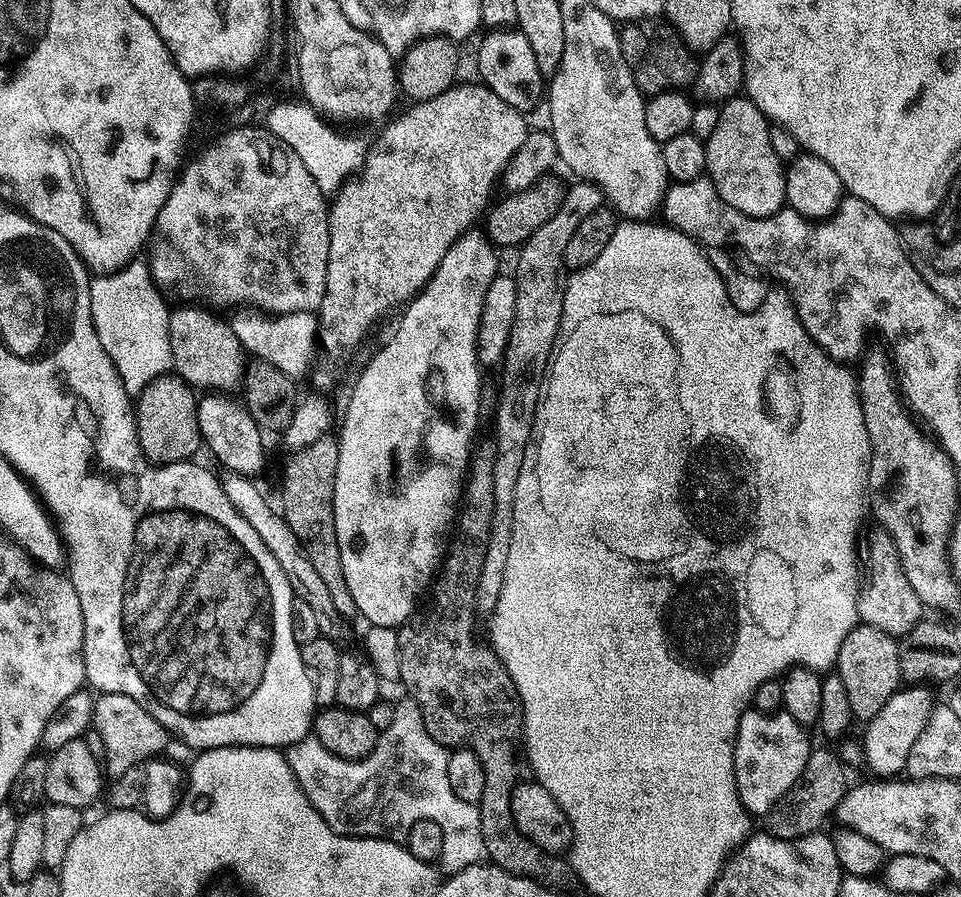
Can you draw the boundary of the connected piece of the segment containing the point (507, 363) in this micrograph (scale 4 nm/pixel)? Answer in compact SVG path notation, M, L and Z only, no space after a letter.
M577 179L576 184L567 185L562 202L550 218L530 238L525 244L520 245L516 260L516 272L514 279L518 290L518 306L514 314L514 326L510 330L510 338L506 342L504 359L499 365L500 372L500 397L496 400L496 433L494 439L498 458L494 462L494 508L495 515L492 518L494 535L492 541L488 543L488 553L486 562L482 566L482 574L478 582L476 591L476 602L481 609L491 610L495 608L498 598L502 594L502 578L506 574L506 554L510 554L510 542L512 541L512 513L509 511L510 497L518 486L518 474L522 470L522 462L526 458L526 446L530 446L530 438L534 430L534 414L538 410L538 402L542 398L544 391L544 381L548 375L548 359L552 356L552 351L556 348L556 335L562 322L562 302L564 301L564 285L566 283L566 269L564 267L564 255L566 246L570 242L574 230L578 230L585 218L590 218L594 210L605 207L606 201L603 192L597 184L592 184L588 180Z

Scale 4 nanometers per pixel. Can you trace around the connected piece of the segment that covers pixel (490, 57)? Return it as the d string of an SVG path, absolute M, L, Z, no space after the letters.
M518 30L492 32L480 44L476 52L476 68L480 71L479 79L506 106L514 106L514 110L531 114L536 107L541 107L546 96L546 78L538 70L538 62L534 58L534 49L530 42Z

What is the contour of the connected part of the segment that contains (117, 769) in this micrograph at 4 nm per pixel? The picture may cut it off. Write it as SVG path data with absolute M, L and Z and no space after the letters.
M99 693L96 696L92 727L98 730L102 741L105 742L102 764L107 775L112 778L126 774L126 770L130 770L130 766L159 757L163 753L160 751L167 746L168 739L170 739L168 729L163 728L149 714L147 708L143 708L141 704L134 702L134 698L130 698L126 694Z

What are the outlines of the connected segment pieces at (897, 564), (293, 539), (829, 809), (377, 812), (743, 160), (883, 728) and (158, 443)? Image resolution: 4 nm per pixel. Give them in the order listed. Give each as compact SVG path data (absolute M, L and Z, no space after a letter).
M877 527L875 531L868 544L868 553L862 556L862 579L858 594L859 623L869 624L899 638L918 623L926 609L918 594L914 594L910 578L906 578L906 570L902 568L902 558L894 538L890 538L888 531L882 527Z
M232 474L227 478L229 480L225 479L223 485L225 494L230 498L230 506L234 506L234 510L238 510L238 514L242 514L242 518L246 518L246 522L250 522L250 526L254 526L258 538L262 538L262 542L266 542L266 550L270 550L270 554L274 554L274 558L278 558L278 566L282 566L282 574L286 574L294 595L302 598L302 602L307 602L314 609L314 614L318 614L321 622L333 619L330 594L327 593L322 578L315 573L314 566L310 566L310 558L306 558L306 554L300 549L300 543L294 530L290 530L290 526L277 513L276 516L272 513L271 506L264 498L263 490L255 484L257 481L253 477Z
M813 747L806 770L801 774L798 783L768 811L767 835L777 836L783 840L797 840L819 833L823 829L820 827L827 820L833 819L838 802L842 802L842 798L848 793L850 781L844 766L845 761L839 755L836 757L830 749Z
M412 699L395 701L394 722L376 738L374 750L360 760L330 754L311 734L286 748L288 765L298 786L310 798L314 810L340 836L369 836L403 841L416 820L436 822L440 816L440 792L450 791L446 778L449 749L426 734L418 706Z
M744 94L723 101L719 105L719 109L720 113L718 114L718 122L715 123L714 132L708 136L704 146L707 179L711 180L721 198L730 206L734 206L734 210L754 218L766 218L774 215L786 204L784 199L786 164L785 161L778 158L778 154L774 154L774 145L770 142L768 117L764 116L762 110L758 110L756 103Z
M904 686L899 692L894 693L890 702L874 714L872 720L867 721L862 743L862 756L868 759L868 764L877 772L880 778L896 778L904 772L906 758L910 758L910 749L926 724L934 709L934 699L928 686Z
M169 374L160 376L140 392L134 402L136 418L136 441L145 460L150 464L183 464L191 461L196 451L201 451L202 441L196 418L196 401L194 388L182 377Z

